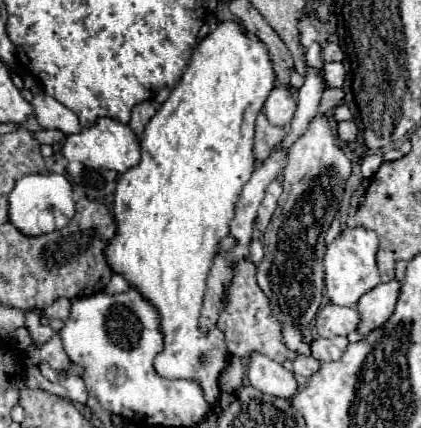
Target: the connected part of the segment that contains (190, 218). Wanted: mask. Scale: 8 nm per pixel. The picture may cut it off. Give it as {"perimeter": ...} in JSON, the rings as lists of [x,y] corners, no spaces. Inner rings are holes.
{"perimeter":[[[222,22],[218,24],[218,28],[206,36],[192,52],[190,58],[190,66],[186,68],[186,72],[182,74],[182,80],[176,84],[176,88],[172,90],[170,98],[162,104],[162,108],[156,112],[156,116],[152,116],[152,120],[148,122],[148,128],[144,128],[144,136],[140,138],[140,152],[142,158],[138,162],[138,166],[130,168],[126,174],[120,176],[116,190],[114,190],[114,218],[118,224],[116,236],[112,240],[108,240],[106,248],[104,248],[104,256],[110,264],[110,268],[114,272],[120,272],[122,276],[128,276],[128,282],[160,312],[160,330],[164,334],[164,348],[160,354],[156,354],[154,360],[154,370],[164,376],[164,378],[186,378],[186,380],[196,380],[196,384],[200,384],[204,398],[208,404],[214,404],[220,396],[220,388],[218,388],[218,376],[224,370],[224,366],[228,364],[228,348],[224,344],[224,334],[218,328],[212,328],[208,332],[200,330],[200,308],[202,308],[202,300],[204,300],[204,292],[206,292],[206,278],[212,266],[214,256],[218,254],[218,244],[224,236],[230,234],[230,220],[234,218],[234,208],[236,202],[240,198],[240,192],[244,188],[244,184],[248,182],[252,170],[254,170],[254,152],[252,152],[252,138],[254,138],[254,122],[258,112],[262,110],[262,104],[266,102],[270,90],[274,88],[274,80],[276,74],[272,70],[272,60],[268,56],[268,50],[262,42],[258,42],[252,36],[244,36],[244,32],[240,30],[240,26],[236,22]]]}

